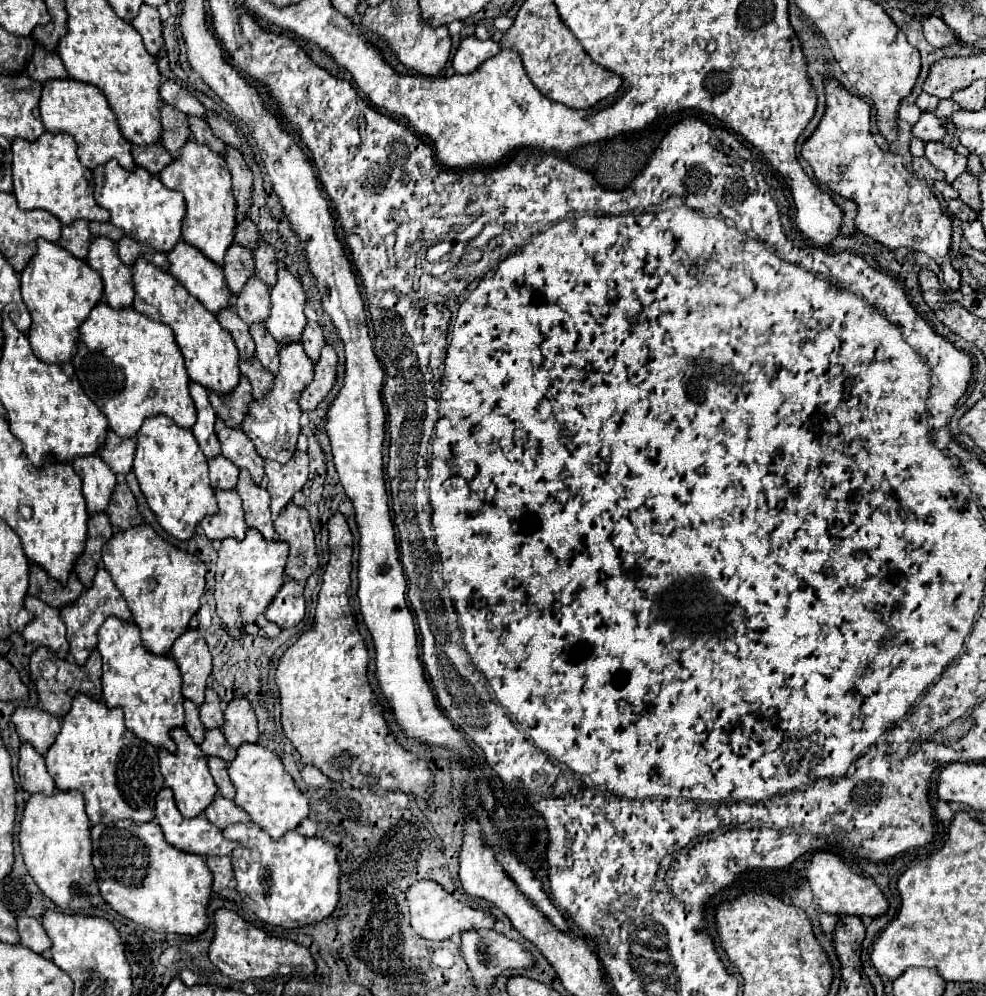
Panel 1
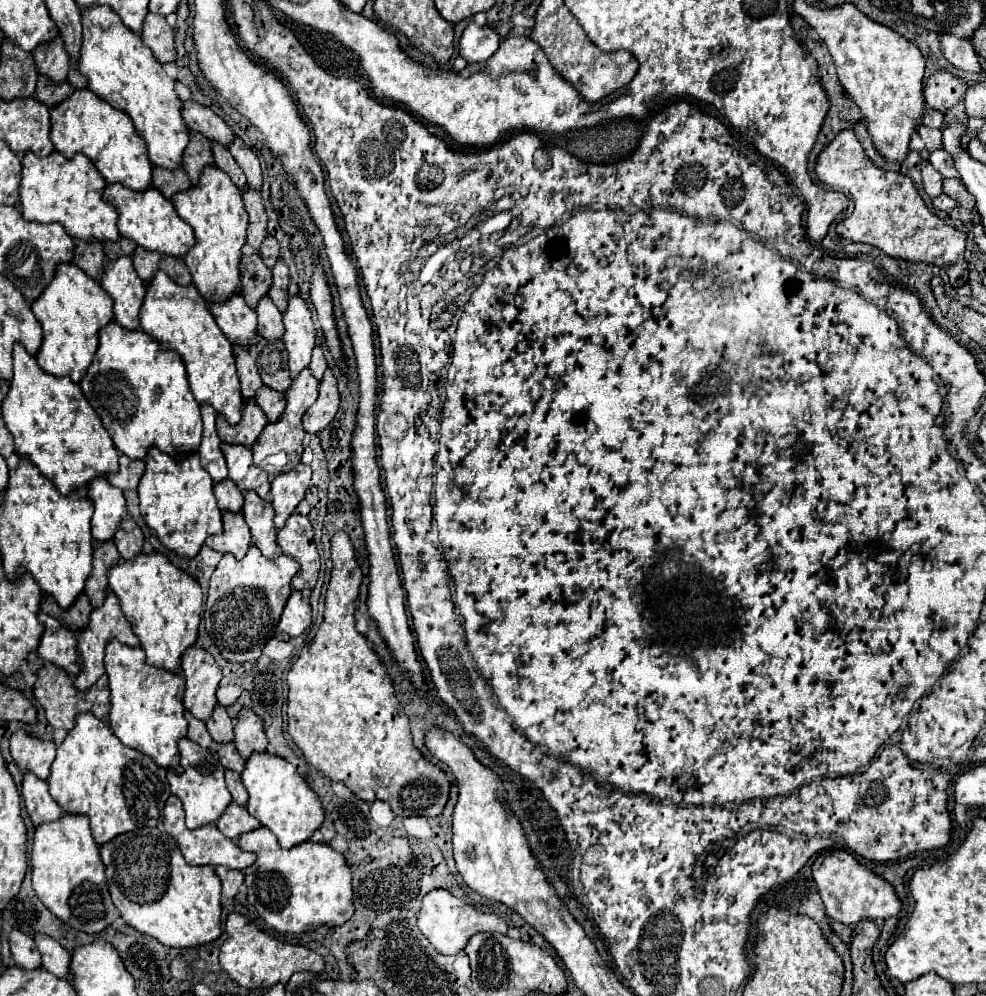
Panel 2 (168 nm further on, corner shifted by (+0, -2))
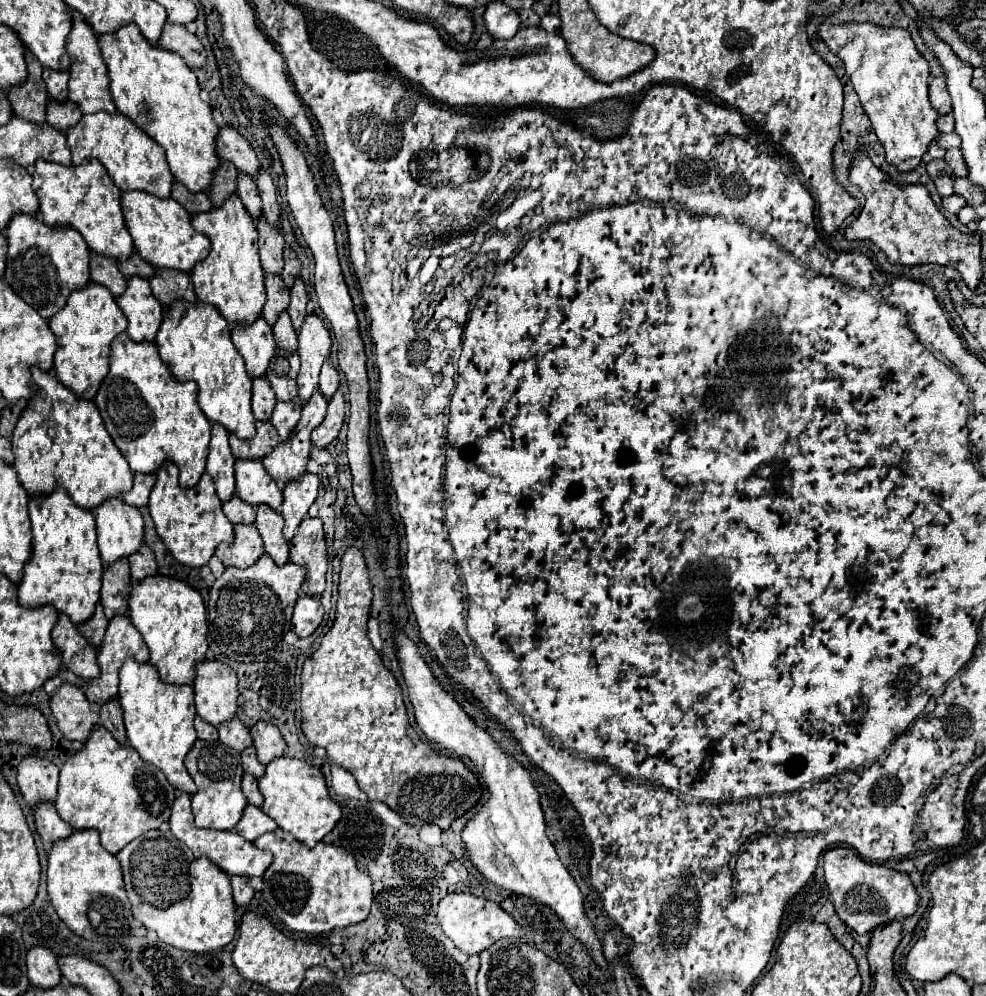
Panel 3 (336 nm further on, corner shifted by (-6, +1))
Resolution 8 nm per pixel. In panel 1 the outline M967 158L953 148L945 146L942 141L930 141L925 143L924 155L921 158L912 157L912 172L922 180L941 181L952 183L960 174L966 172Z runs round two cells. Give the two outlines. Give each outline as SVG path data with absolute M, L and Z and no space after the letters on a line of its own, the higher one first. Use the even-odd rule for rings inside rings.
M942 141L925 143L924 158L937 170L944 173L944 180L947 183L954 182L967 169L967 158L953 150L953 148L945 146Z
M921 155L921 158L912 157L912 172L922 180L941 181L945 179L944 173L933 167L929 161Z

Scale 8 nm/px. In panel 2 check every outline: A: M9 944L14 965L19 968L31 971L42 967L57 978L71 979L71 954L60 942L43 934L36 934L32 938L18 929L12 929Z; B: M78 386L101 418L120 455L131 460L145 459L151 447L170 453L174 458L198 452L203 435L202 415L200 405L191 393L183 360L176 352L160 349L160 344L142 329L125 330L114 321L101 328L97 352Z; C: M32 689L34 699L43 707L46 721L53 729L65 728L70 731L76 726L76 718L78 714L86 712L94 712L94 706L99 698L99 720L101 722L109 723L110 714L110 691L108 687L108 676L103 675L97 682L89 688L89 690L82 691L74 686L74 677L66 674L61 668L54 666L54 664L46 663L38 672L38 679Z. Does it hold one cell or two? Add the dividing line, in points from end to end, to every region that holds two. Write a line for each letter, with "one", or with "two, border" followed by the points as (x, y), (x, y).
A: two, border (33, 938), (34, 944), (40, 952), (42, 966)
B: one
C: one

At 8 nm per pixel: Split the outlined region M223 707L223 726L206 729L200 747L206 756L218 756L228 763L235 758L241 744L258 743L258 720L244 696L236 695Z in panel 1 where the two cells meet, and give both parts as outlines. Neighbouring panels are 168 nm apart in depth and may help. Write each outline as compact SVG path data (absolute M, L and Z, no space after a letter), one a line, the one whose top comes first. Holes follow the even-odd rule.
M236 695L223 707L224 723L220 727L229 746L237 749L241 744L258 743L258 720L247 698Z
M220 728L206 729L203 743L200 744L201 751L206 756L218 756L226 762L231 762L236 756L236 748L229 746L225 741L223 731Z

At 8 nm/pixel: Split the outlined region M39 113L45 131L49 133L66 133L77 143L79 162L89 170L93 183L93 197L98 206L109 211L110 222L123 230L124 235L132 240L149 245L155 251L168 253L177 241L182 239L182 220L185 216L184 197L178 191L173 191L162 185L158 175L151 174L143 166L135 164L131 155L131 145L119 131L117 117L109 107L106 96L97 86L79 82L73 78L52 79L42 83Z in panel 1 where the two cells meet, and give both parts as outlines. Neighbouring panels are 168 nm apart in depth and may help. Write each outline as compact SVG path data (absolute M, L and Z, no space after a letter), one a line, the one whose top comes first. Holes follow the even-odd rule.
M70 77L43 82L39 113L45 131L66 133L74 138L79 162L88 170L112 159L116 159L125 170L134 170L136 164L130 151L132 143L122 136L114 110L109 107L106 96L97 86Z
M116 159L89 170L93 183L93 197L98 206L109 211L110 222L123 230L132 240L149 245L155 251L168 253L182 239L182 220L185 216L184 197L162 185L158 175L143 166L125 170Z

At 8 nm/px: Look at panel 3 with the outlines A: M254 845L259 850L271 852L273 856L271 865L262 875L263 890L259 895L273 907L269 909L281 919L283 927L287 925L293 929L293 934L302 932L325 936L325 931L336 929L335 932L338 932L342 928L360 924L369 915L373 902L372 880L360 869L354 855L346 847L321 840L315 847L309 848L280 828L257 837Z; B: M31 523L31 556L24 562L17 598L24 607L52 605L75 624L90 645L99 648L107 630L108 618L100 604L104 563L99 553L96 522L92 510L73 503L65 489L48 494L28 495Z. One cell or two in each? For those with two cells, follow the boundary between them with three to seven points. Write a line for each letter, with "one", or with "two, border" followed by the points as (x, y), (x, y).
A: one
B: two, border (99, 602), (94, 606), (90, 617), (75, 625)

